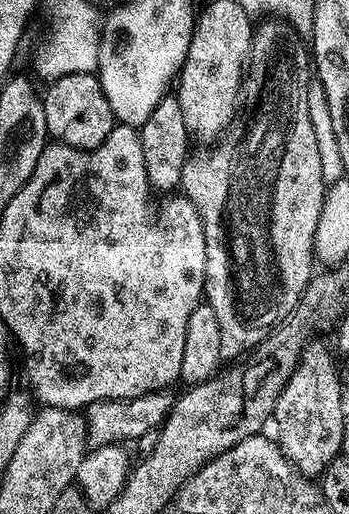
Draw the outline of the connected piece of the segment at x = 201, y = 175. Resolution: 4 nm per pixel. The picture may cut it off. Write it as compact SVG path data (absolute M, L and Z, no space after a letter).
M260 23L263 24L254 28L251 37L249 70L241 88L241 110L229 134L212 155L188 158L181 173L182 194L197 209L205 229L203 293L211 291L211 298L205 303L217 315L223 361L256 350L280 323L291 318L313 274L311 266L317 263L314 235L325 194L317 137L313 133L313 121L309 121L313 59L308 44L306 47L299 40L302 39L300 32L289 23Z

